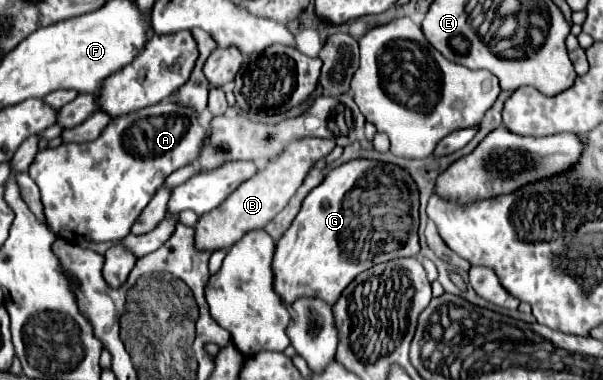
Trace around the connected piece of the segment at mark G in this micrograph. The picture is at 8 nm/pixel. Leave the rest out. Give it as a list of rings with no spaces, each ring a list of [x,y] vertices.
[[[375,159],[345,161],[305,197],[289,231],[277,241],[275,289],[287,307],[301,295],[321,297],[333,305],[343,289],[373,263],[415,257],[419,253],[417,227],[419,189],[403,167]]]

